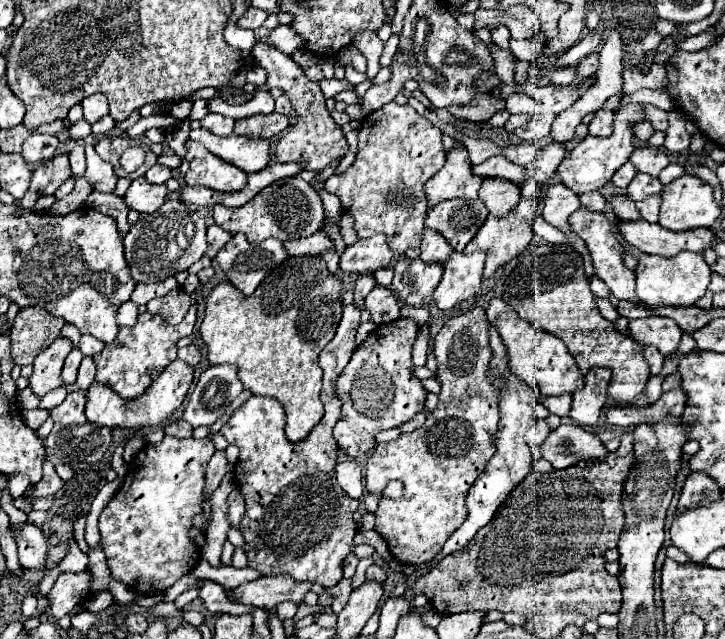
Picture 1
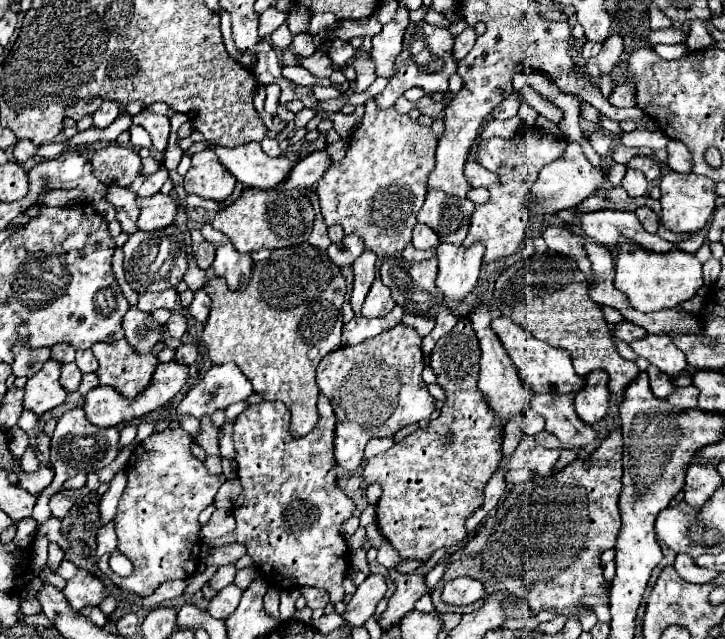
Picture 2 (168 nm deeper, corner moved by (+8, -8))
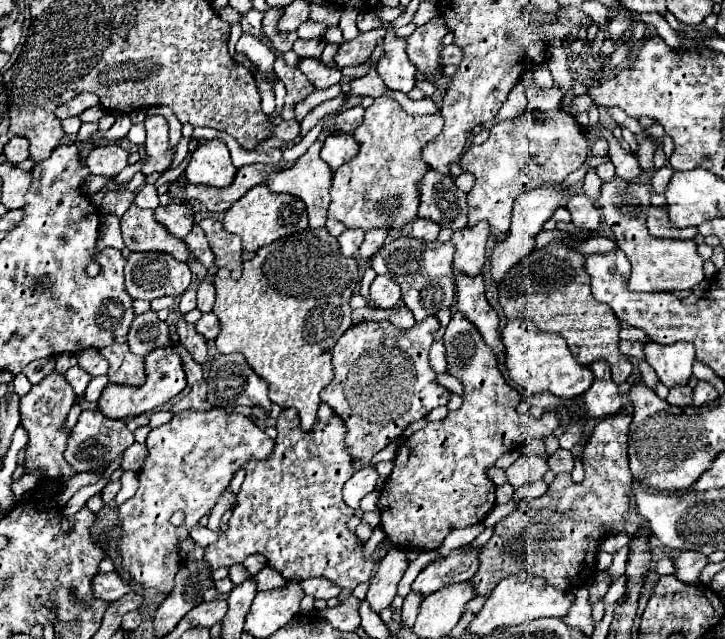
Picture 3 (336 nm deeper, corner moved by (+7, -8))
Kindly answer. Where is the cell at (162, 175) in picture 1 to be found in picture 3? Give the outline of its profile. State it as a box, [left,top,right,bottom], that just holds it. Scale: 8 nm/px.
[135,184,159,208]

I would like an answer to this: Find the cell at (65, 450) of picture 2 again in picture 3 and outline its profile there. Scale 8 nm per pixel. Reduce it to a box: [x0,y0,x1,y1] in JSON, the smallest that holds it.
[65,410,133,472]

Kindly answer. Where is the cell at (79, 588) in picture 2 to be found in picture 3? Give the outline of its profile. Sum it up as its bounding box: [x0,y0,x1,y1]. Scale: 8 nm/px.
[91,572,129,602]

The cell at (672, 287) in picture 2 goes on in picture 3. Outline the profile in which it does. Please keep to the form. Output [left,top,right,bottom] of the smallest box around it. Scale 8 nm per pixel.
[599,178,705,292]

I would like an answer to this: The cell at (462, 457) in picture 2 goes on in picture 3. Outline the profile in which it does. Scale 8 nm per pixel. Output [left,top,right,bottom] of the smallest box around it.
[379,314,561,552]

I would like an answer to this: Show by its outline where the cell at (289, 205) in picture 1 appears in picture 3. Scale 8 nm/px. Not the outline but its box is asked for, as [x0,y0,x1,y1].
[223,184,309,252]

